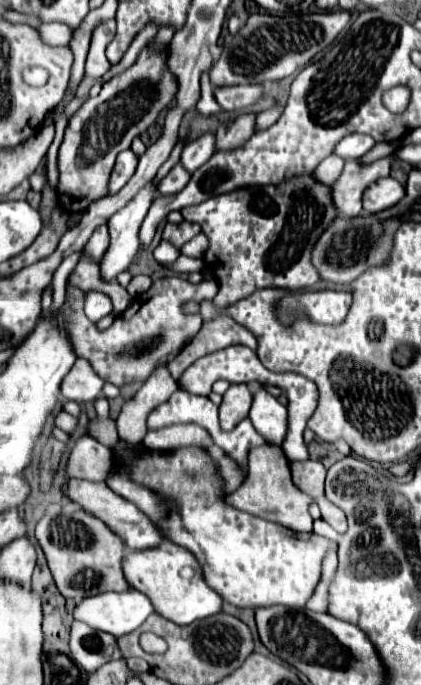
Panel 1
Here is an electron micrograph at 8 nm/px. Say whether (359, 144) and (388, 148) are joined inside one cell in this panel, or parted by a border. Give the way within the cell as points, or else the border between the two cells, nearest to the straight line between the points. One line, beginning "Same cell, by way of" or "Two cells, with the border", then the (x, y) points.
Two cells, with the border (361, 160), (369, 152), (372, 152), (372, 149), (376, 146), (377, 142)

